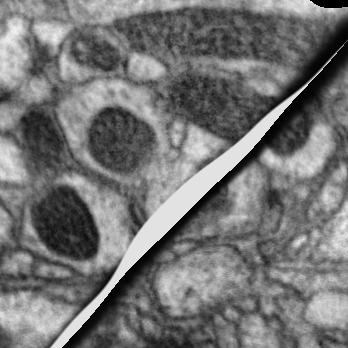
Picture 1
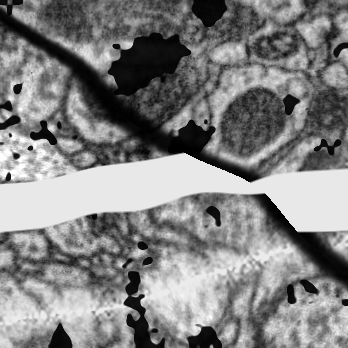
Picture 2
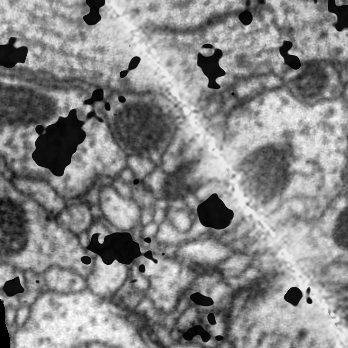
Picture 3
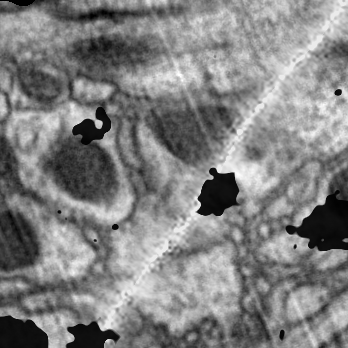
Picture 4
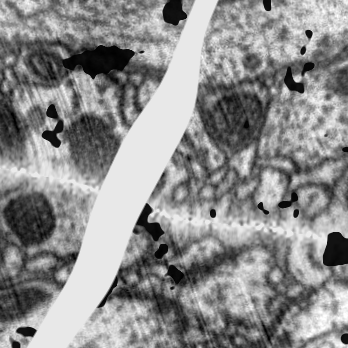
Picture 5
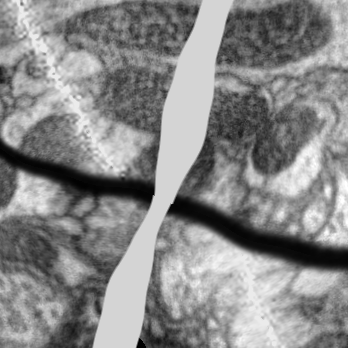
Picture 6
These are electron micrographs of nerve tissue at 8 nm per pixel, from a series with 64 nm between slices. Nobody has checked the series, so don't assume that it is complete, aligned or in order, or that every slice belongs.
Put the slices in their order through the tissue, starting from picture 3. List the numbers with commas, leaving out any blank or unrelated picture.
3, 5, 4, 2, 1, 6

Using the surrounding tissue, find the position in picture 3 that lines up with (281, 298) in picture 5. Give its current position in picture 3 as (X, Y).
(133, 303)

